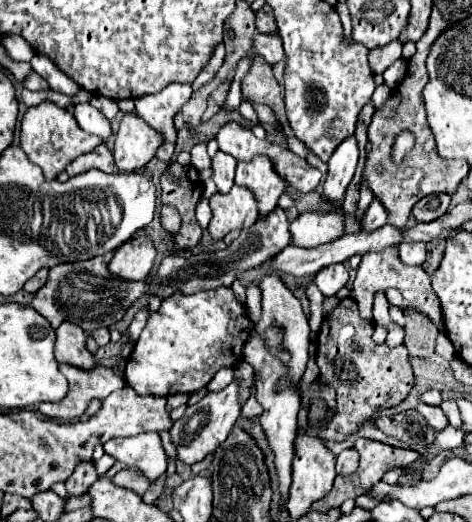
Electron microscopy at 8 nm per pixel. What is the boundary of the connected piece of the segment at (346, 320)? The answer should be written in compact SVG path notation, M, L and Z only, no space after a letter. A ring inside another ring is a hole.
M341 299L337 309L333 309L333 313L327 315L321 325L321 331L317 335L319 377L337 393L337 415L321 431L321 437L325 441L343 441L349 435L357 433L359 425L367 419L373 419L379 409L389 409L403 403L415 383L405 345L393 349L387 345L375 345L371 333L373 325L361 319L357 303L353 299ZM325 323L329 325L327 339ZM353 343L359 343L361 351L353 351Z

